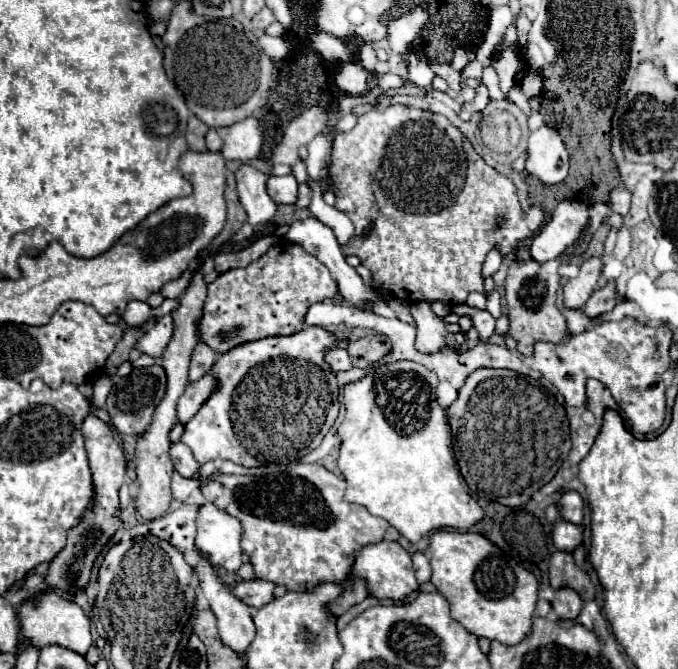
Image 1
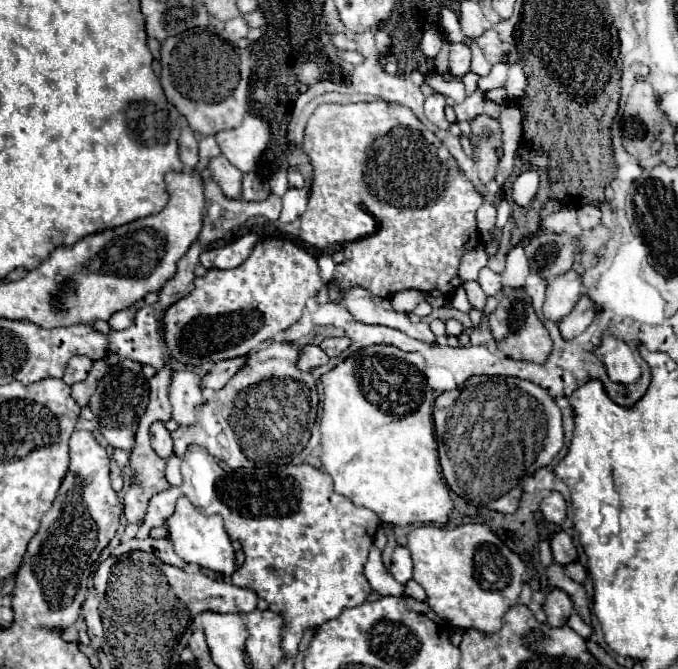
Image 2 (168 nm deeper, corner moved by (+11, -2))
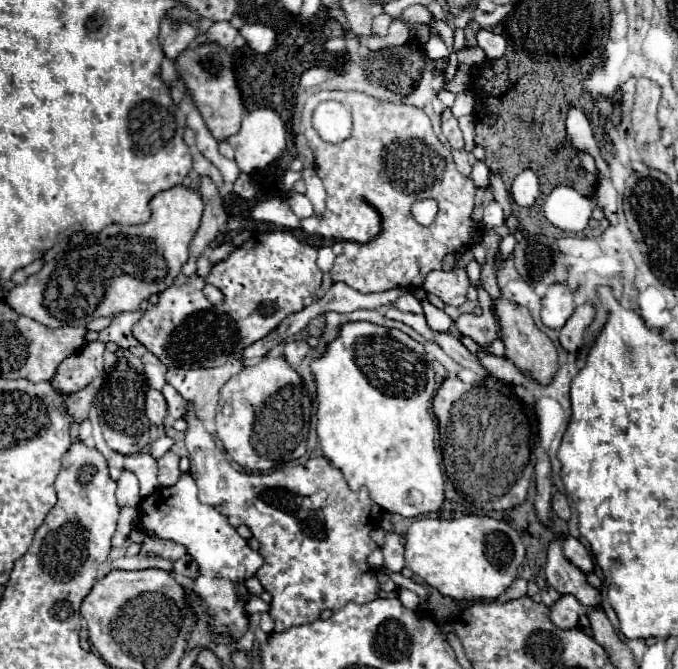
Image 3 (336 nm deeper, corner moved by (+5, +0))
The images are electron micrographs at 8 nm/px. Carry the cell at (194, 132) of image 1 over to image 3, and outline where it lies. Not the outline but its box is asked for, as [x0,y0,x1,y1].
[193,154,223,186]

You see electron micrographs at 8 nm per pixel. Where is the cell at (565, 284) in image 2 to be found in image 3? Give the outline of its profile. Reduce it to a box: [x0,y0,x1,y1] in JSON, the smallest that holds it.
[541,284,575,330]

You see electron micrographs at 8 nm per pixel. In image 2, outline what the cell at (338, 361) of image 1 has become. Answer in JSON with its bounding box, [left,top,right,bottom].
[297,344,329,370]

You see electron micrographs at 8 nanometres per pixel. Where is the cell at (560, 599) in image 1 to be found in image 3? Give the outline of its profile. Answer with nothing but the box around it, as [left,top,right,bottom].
[549,594,583,628]

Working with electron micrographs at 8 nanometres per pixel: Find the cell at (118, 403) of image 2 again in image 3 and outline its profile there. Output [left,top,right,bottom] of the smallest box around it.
[95,350,151,454]

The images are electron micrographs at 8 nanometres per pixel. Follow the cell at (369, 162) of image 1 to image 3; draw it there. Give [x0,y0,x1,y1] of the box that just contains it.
[301,90,481,294]

